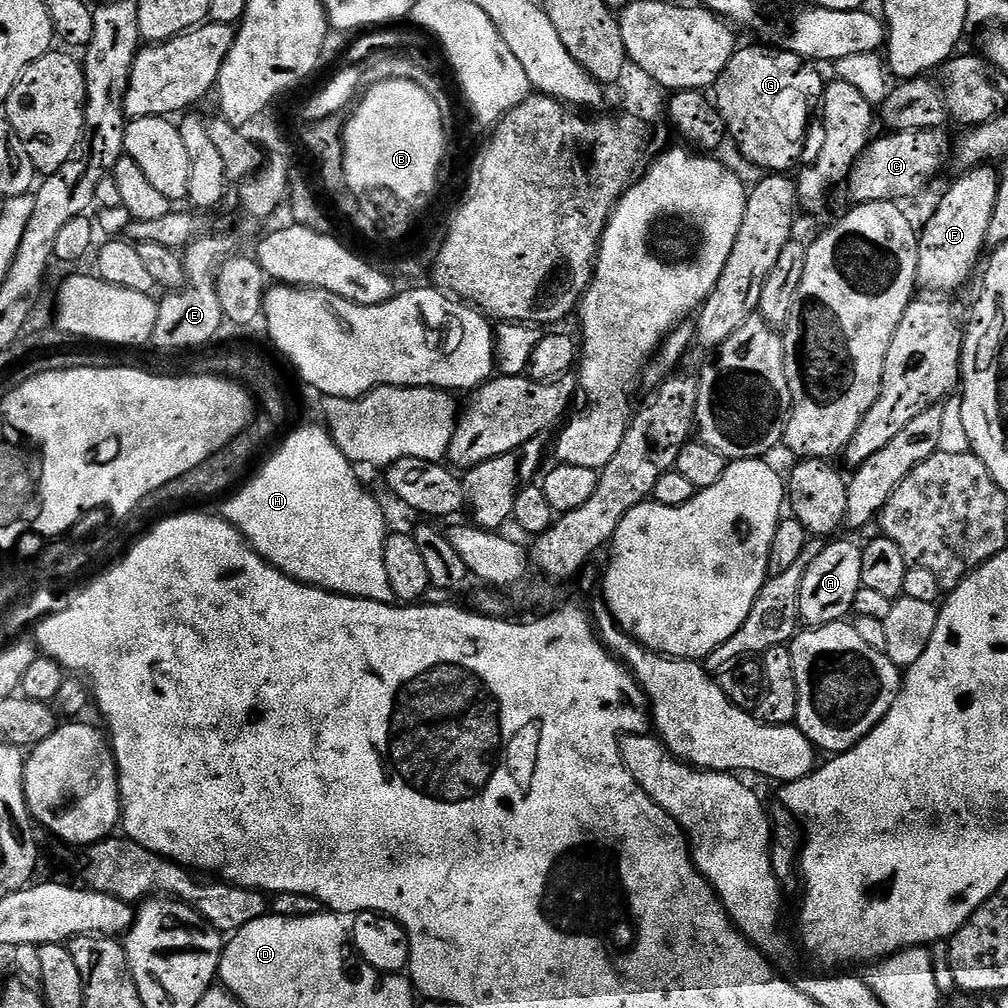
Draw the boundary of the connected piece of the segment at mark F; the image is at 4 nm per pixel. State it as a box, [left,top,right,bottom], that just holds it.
[916,166,1000,294]

